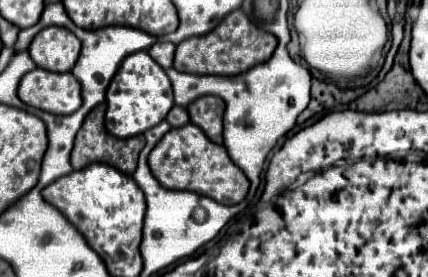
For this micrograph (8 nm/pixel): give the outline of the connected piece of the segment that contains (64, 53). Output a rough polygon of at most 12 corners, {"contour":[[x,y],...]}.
{"contour":[[45,27],[29,45],[37,67],[73,69],[81,41],[65,27]]}

